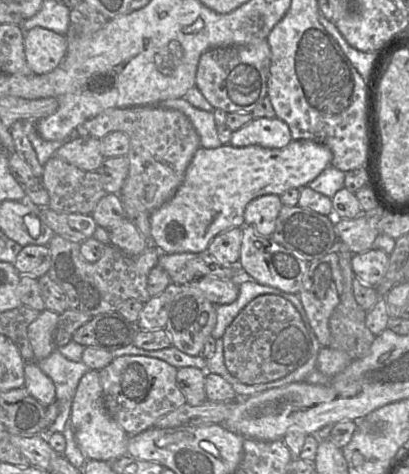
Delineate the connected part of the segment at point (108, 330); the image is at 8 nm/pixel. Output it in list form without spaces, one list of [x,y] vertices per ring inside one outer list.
[[[116,310],[99,314],[93,317],[87,324],[80,327],[72,336],[72,341],[84,347],[97,347],[107,351],[115,351],[131,345],[137,336],[136,322],[131,322]]]

